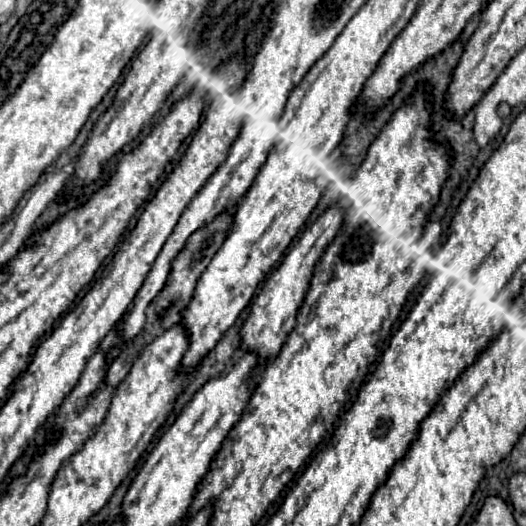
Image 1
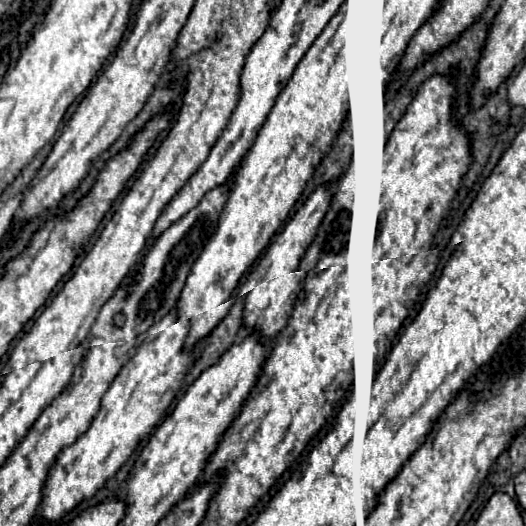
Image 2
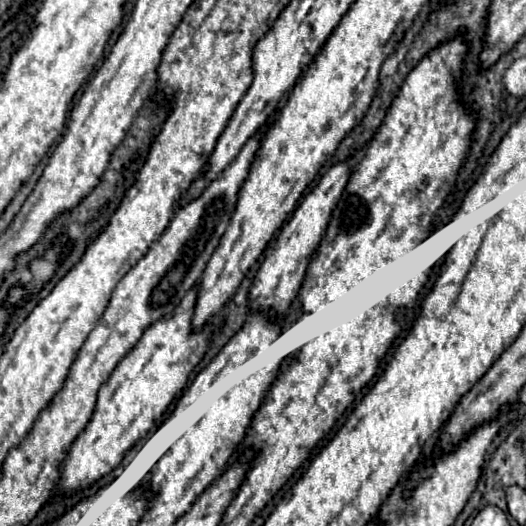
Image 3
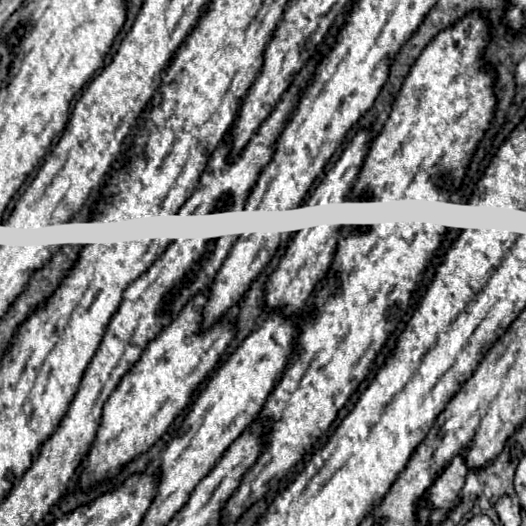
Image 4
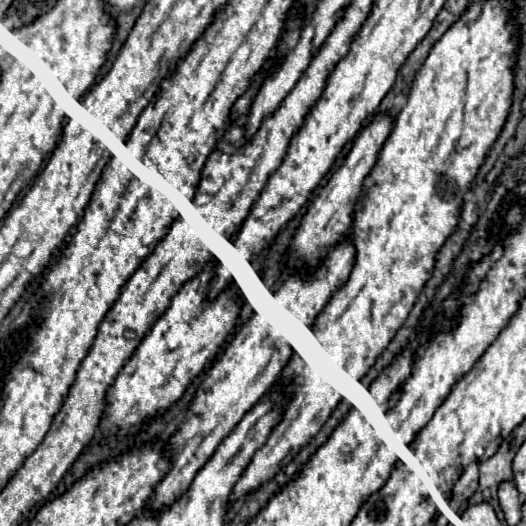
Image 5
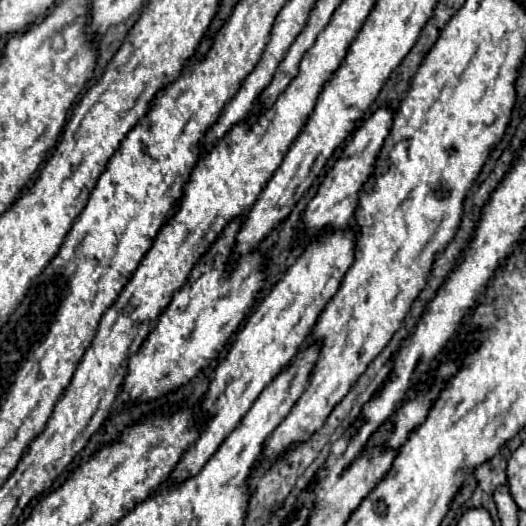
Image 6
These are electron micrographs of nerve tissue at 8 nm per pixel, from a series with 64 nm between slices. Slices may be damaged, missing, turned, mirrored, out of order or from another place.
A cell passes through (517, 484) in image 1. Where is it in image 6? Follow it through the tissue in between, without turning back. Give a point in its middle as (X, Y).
(508, 511)

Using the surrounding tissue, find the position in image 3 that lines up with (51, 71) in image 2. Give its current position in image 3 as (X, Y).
(58, 59)

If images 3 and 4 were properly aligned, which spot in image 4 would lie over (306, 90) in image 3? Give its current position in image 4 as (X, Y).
(313, 83)

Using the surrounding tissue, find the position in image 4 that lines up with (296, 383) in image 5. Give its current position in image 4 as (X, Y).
(301, 387)

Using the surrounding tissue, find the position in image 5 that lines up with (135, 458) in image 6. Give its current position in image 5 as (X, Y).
(130, 463)

